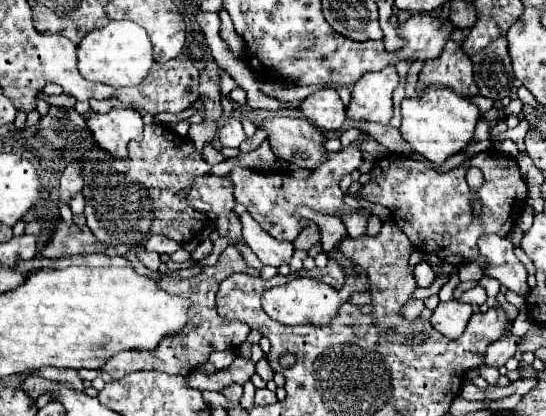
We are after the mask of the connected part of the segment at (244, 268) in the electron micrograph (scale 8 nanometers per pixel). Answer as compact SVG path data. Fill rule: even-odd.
M228 246L222 254L216 266L208 266L202 268L200 274L192 276L192 278L160 278L156 280L156 284L166 290L168 294L178 294L190 300L190 310L188 310L188 324L184 330L180 330L180 334L168 334L160 340L160 344L150 352L150 350L124 350L116 356L112 356L102 370L106 370L112 378L120 380L130 372L138 372L138 370L160 370L166 374L178 374L178 376L188 376L192 370L196 370L200 364L204 364L208 360L208 356L214 350L230 350L230 346L240 346L248 332L250 326L244 322L236 322L236 320L224 320L218 316L216 312L216 290L220 286L220 282L224 278L228 278L234 272L244 272L250 276L260 276L258 270L254 270L252 266L248 266L244 262L244 258L240 256L240 252L234 246Z

